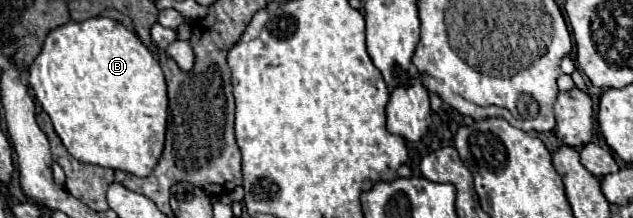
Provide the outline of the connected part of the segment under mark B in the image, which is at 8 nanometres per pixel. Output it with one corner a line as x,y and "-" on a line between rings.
89,18
83,22
67,22
49,32
41,54
29,66
29,84
73,158
125,170
135,176
149,176
153,172
165,144
169,116
167,84
153,52
121,22
111,18

